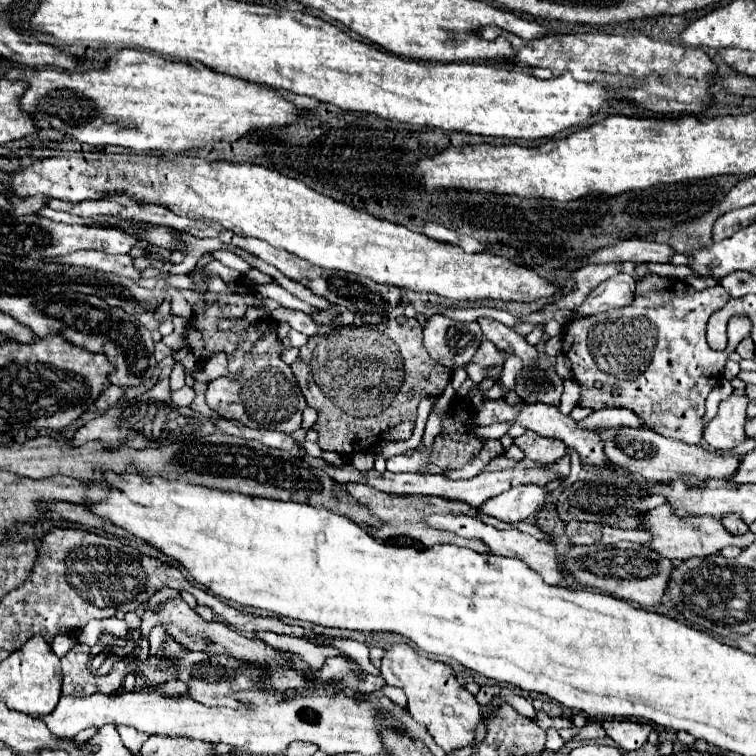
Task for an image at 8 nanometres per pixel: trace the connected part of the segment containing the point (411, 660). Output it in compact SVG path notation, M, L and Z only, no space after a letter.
M394 643L386 649L382 657L382 677L386 685L400 687L408 697L408 711L414 721L426 727L426 731L434 737L436 745L450 751L474 743L476 725L482 721L482 711L472 693L468 693L458 681L450 665L438 663L418 655L406 643Z

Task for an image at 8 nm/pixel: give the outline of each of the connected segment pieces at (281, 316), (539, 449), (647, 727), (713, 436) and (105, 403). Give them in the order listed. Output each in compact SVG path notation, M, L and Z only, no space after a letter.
M278 307L278 309L272 311L272 317L274 317L276 321L286 321L292 329L296 329L296 331L308 335L308 337L314 335L314 333L318 333L316 323L310 319L310 315L306 315L306 313L302 313L302 311Z
M526 431L522 437L514 439L514 445L520 447L528 459L532 459L540 465L556 463L566 453L566 445L562 441L550 439L550 437L540 437L534 431Z
M608 719L602 725L606 729L606 735L612 737L626 751L640 749L640 745L646 743L650 731L654 729L650 723L630 719Z
M730 395L726 401L720 403L716 417L704 429L704 441L710 445L712 451L718 449L734 449L746 441L744 425L748 395Z
M108 385L108 387L100 393L100 397L94 401L94 405L96 405L100 411L104 411L104 409L108 409L110 405L116 405L120 397L122 397L122 389L120 389L120 387L114 387L114 385Z

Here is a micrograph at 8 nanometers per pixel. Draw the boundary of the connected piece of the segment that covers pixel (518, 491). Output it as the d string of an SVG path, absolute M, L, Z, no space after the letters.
M536 485L514 487L498 497L488 499L478 507L480 515L490 515L504 523L524 521L534 515L546 501L546 489Z

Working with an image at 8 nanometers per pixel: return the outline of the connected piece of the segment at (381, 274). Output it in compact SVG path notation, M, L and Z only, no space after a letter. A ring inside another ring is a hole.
M64 151L60 157L36 159L30 167L10 173L10 189L18 197L46 195L72 203L102 199L108 195L136 195L168 207L176 215L206 219L234 231L256 237L272 247L286 249L312 265L370 277L384 285L396 285L422 293L436 293L450 301L536 301L558 289L532 269L488 253L466 253L462 247L438 243L422 233L350 209L316 193L302 181L280 175L254 163L206 161L182 155L182 163L152 153L104 153Z

